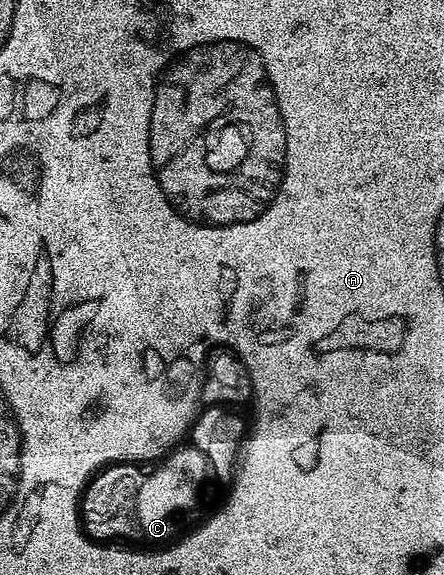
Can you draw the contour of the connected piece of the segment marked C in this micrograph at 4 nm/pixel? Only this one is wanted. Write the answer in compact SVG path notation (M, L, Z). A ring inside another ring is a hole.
M207 342L203 358L199 358L199 374L195 374L195 406L191 406L191 418L179 430L173 447L175 466L154 470L154 465L140 464L139 458L106 458L99 466L91 466L79 494L75 494L75 530L79 530L79 538L95 550L119 550L119 554L139 554L139 558L163 558L163 554L179 550L183 542L191 542L199 530L207 530L231 506L235 486L239 486L239 470L243 470L243 450L255 438L255 426L259 426L259 390L255 390L255 374L251 374L247 358L231 342ZM209 378L211 394L205 393ZM191 442L207 442L207 458Z

